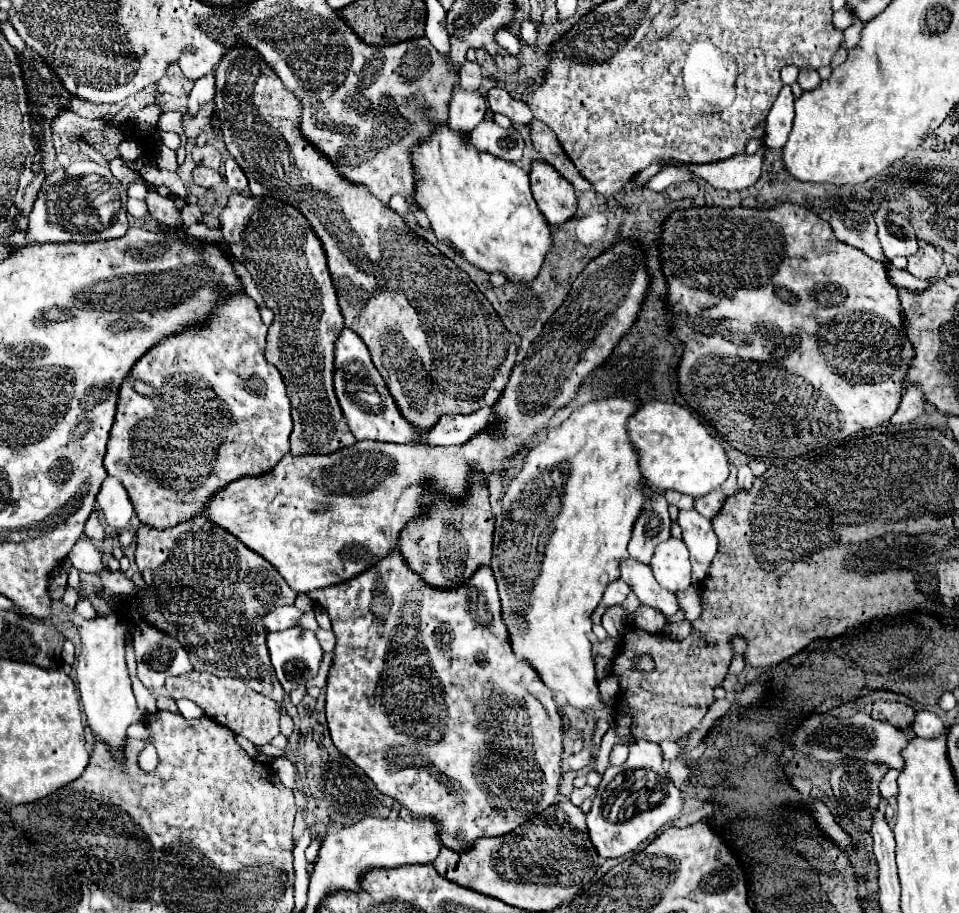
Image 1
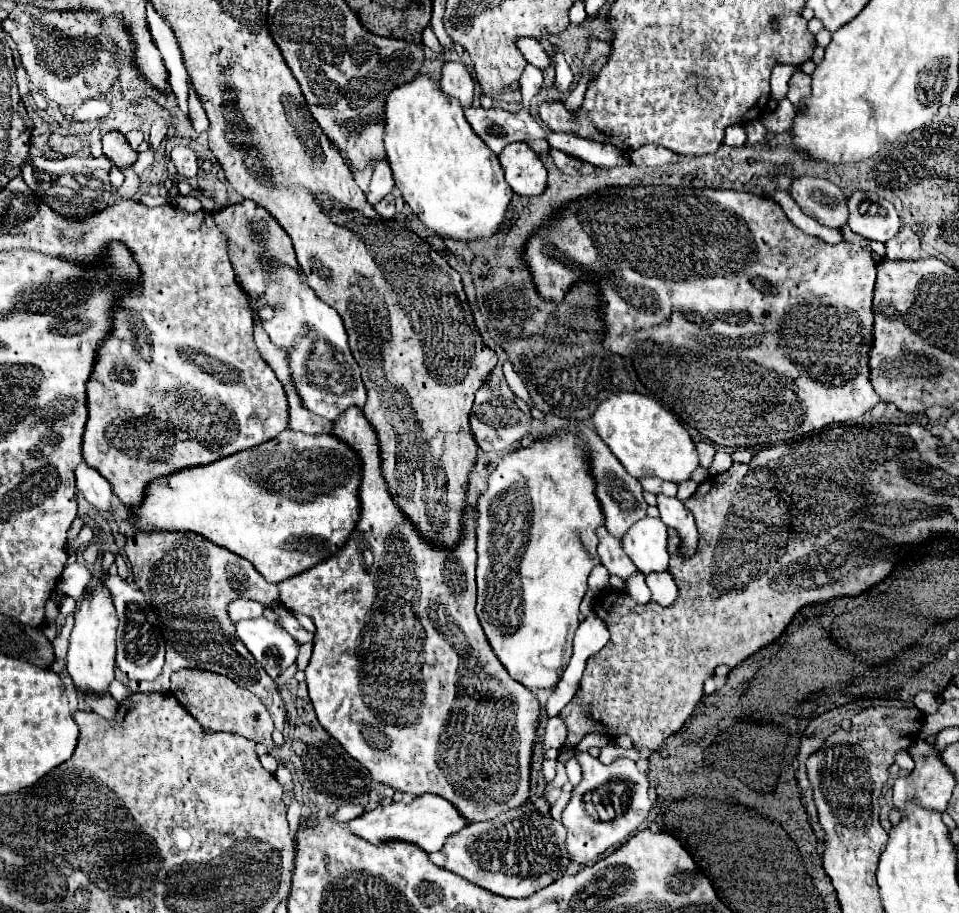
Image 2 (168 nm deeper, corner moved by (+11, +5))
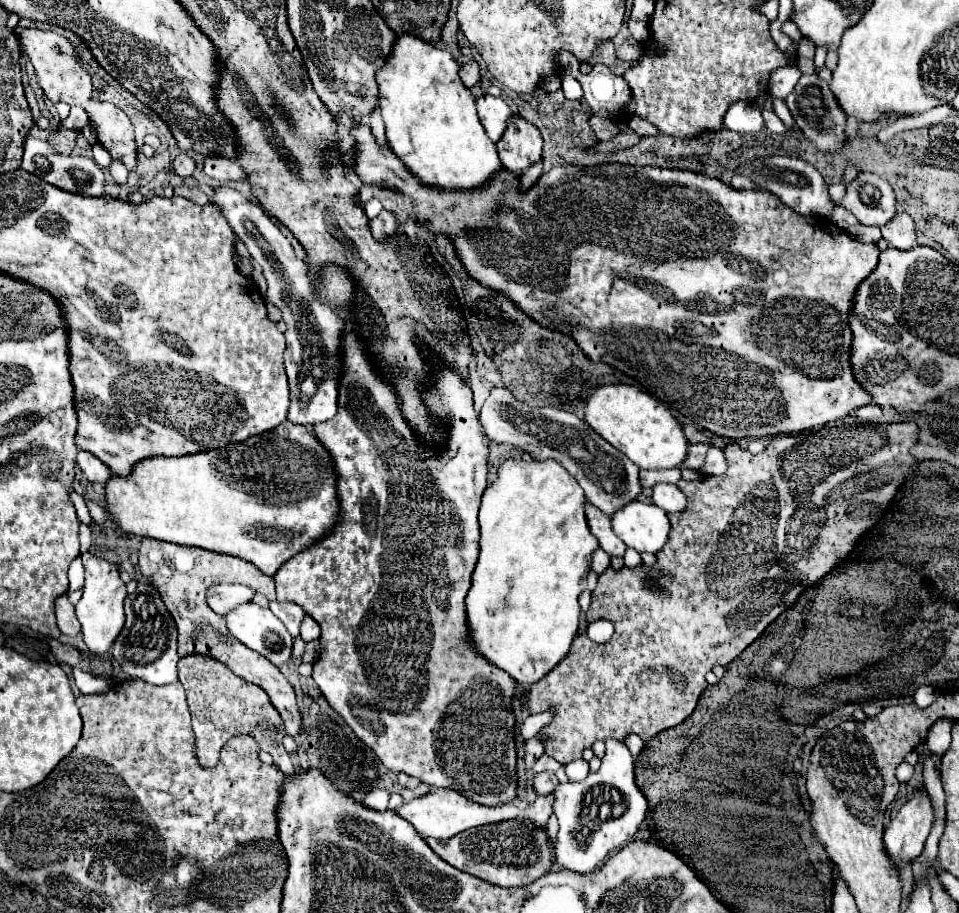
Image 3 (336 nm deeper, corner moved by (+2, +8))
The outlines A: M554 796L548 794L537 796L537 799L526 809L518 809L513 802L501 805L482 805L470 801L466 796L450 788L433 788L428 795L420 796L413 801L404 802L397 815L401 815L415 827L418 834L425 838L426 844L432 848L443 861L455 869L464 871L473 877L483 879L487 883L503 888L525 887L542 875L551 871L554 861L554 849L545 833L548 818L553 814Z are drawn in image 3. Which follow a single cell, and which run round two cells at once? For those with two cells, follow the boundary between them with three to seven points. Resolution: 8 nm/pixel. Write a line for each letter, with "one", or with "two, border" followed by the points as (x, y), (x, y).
A: two, border (544, 830), (528, 821), (508, 819), (462, 830), (444, 841), (433, 837), (425, 838)

